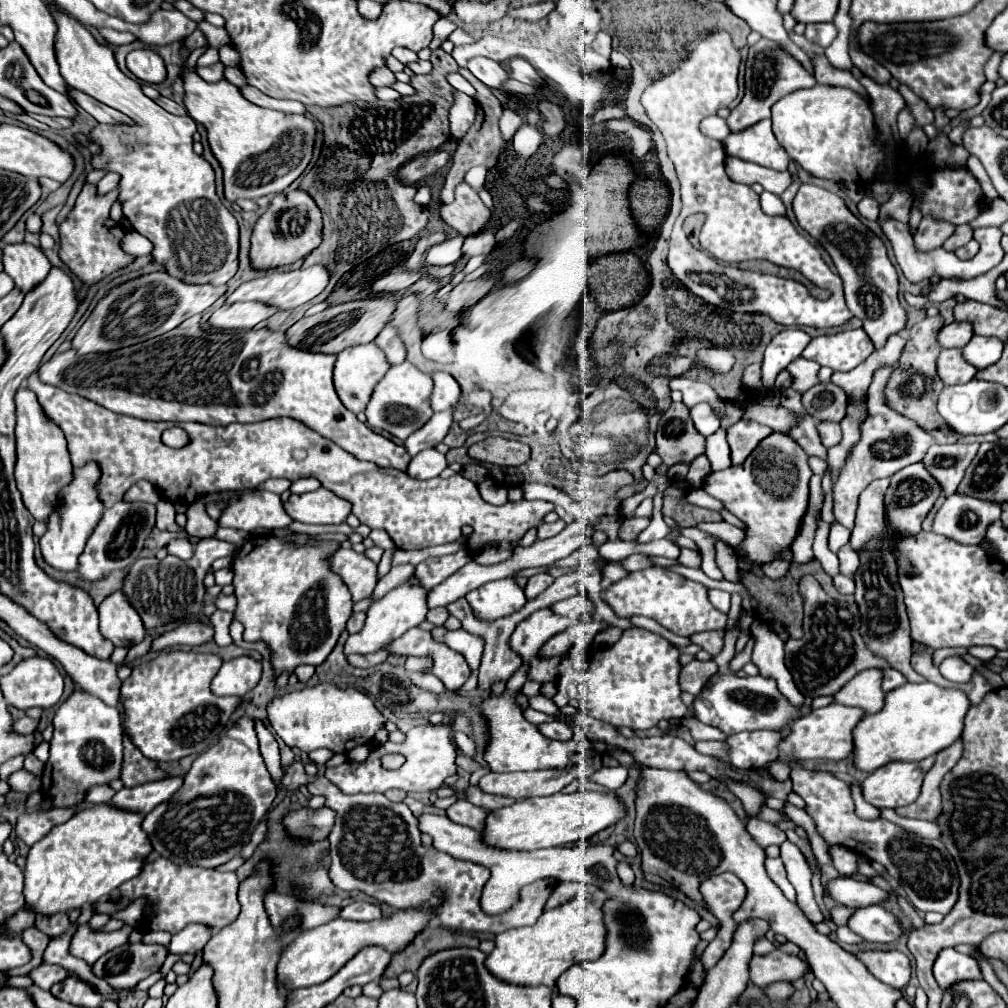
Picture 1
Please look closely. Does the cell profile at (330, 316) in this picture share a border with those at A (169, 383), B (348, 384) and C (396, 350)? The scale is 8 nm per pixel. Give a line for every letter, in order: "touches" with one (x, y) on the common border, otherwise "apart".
A: touches (307, 350)
B: touches (354, 346)
C: touches (380, 332)

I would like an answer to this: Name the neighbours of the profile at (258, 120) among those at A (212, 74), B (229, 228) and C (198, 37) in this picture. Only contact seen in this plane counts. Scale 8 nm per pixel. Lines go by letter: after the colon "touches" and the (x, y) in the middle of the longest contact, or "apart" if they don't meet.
A: touches (206, 80)
B: touches (191, 118)
C: touches (186, 46)

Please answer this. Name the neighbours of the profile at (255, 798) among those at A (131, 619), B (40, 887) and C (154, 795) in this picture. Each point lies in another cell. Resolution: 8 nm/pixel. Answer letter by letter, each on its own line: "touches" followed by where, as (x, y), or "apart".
A: apart
B: touches (146, 833)
C: touches (170, 798)

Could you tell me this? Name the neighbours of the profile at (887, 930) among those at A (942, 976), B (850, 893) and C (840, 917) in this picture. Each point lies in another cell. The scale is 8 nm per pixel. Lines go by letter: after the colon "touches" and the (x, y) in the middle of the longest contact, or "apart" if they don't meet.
A: apart
B: touches (867, 906)
C: touches (849, 917)

